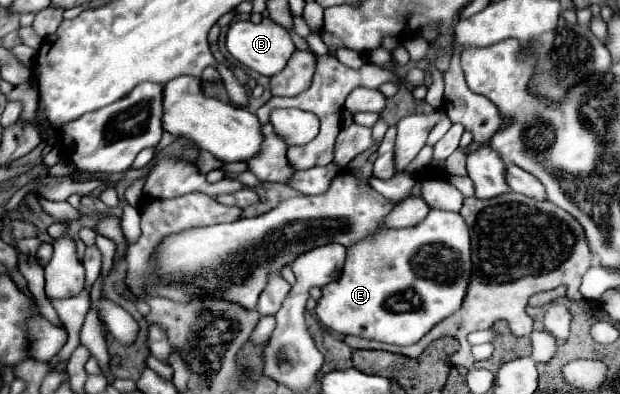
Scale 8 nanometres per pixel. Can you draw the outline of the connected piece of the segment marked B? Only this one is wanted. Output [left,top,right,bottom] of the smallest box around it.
[227,17,297,77]

